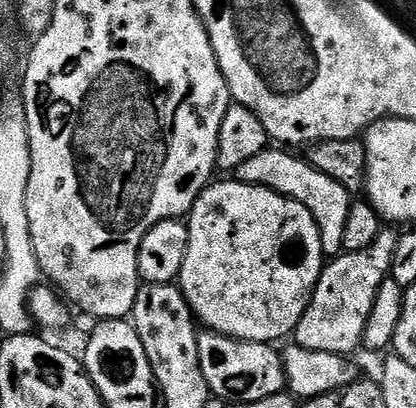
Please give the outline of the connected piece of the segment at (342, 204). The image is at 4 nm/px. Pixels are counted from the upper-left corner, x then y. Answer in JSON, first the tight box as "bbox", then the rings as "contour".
{"bbox":[234,147,353,258],"contour":[[[280,147],[263,149],[258,155],[254,155],[254,159],[246,159],[246,163],[242,163],[234,171],[235,180],[247,185],[261,185],[267,189],[273,189],[275,193],[281,193],[284,197],[302,203],[302,207],[306,207],[306,211],[310,211],[310,215],[314,215],[318,223],[325,258],[338,257],[342,252],[342,235],[346,232],[346,215],[350,211],[353,198],[348,189],[334,183],[330,175],[322,175],[322,171],[309,165],[303,156],[295,157],[292,153],[295,152],[285,151]]]}

